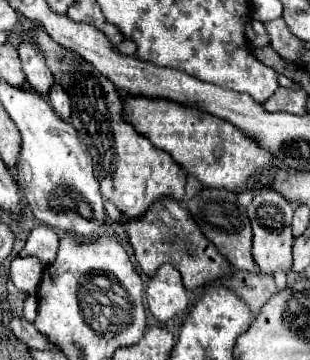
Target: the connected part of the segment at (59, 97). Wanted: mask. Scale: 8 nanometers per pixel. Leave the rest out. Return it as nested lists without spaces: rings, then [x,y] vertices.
[[[54,81],[54,85],[50,87],[50,93],[48,93],[48,99],[50,99],[50,105],[54,107],[54,111],[62,117],[62,119],[70,119],[70,99],[68,99],[68,93],[62,89],[62,85],[58,85]]]

